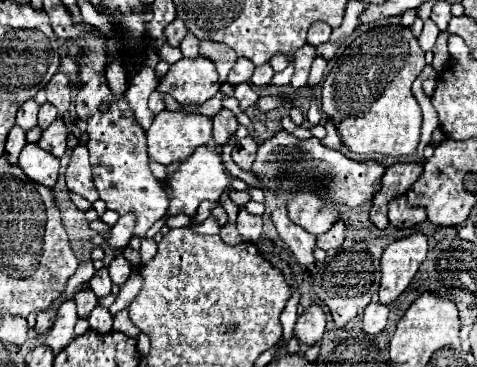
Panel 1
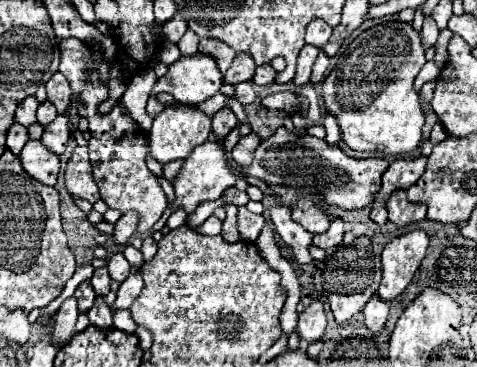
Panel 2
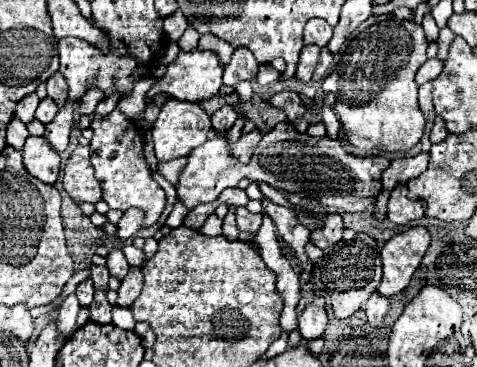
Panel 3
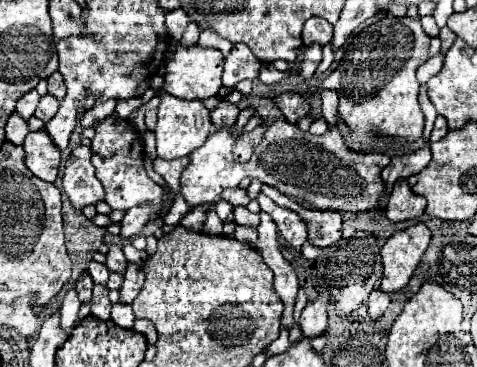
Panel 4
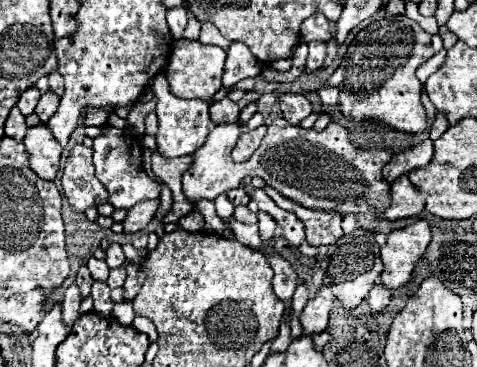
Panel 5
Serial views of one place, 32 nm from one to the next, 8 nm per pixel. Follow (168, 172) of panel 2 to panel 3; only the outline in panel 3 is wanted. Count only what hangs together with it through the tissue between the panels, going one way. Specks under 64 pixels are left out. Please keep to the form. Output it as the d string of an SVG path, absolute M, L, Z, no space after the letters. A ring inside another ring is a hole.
M176 158L176 160L168 160L168 162L158 162L158 172L172 184L178 184L178 176L186 166L186 158Z

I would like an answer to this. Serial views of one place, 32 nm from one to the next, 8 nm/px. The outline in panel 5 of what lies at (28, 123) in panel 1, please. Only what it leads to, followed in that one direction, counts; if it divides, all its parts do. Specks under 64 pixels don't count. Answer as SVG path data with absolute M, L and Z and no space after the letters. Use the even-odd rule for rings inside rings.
M30 86L28 90L22 92L22 96L20 96L20 100L18 100L20 112L22 112L24 116L32 114L34 108L36 108L36 104L38 104L38 100L40 100L40 90L38 90L36 86Z

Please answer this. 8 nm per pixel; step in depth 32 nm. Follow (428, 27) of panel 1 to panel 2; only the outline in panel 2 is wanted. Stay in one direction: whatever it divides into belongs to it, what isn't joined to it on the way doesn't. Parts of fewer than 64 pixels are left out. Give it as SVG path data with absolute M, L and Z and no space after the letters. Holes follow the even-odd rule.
M426 16L424 18L424 26L422 26L422 38L424 38L424 44L426 44L426 48L430 48L430 46L434 46L436 44L436 40L438 40L438 26L436 26L436 22L430 18L430 16Z

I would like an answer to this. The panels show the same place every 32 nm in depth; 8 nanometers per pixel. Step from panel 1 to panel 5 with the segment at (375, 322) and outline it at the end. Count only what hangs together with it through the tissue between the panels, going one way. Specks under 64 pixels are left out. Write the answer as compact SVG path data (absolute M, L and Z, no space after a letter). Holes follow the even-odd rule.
M374 284L374 288L370 290L370 296L368 296L368 302L370 302L370 308L372 312L380 312L388 306L390 302L390 290L384 286L384 284Z

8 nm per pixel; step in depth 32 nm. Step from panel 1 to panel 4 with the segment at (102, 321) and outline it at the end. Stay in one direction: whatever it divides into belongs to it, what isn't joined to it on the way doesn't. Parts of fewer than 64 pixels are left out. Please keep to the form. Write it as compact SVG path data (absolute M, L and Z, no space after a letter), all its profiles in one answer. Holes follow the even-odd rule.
M94 284L92 288L92 316L100 318L100 320L110 320L110 310L112 310L112 302L108 298L108 288L102 284Z

